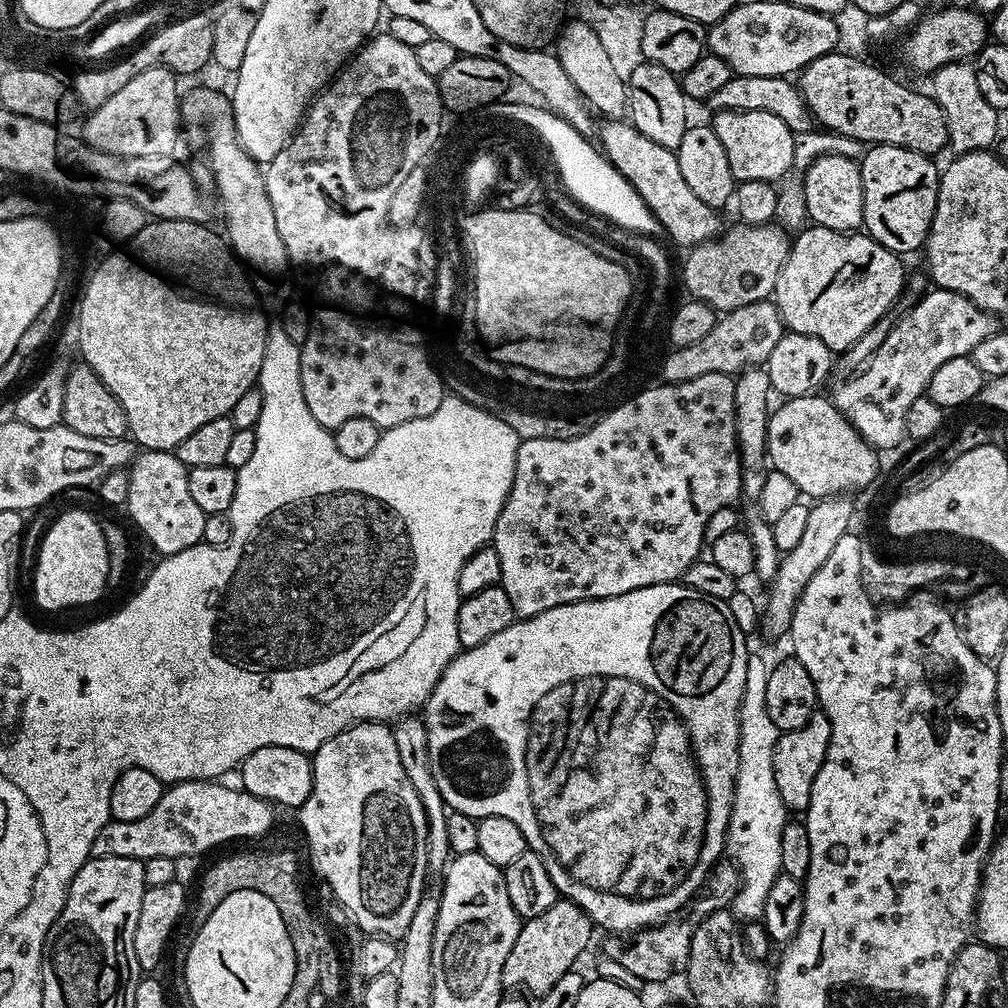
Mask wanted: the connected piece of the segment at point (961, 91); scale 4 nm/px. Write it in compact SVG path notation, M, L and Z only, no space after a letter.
M947 61L933 71L930 79L932 79L931 95L939 103L947 118L949 149L954 150L955 155L989 149L999 137L1000 112L999 109L990 106L986 98L982 98L975 65L971 61Z

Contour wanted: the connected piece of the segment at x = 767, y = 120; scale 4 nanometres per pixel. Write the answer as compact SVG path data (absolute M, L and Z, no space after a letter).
M726 110L716 112L713 117L713 120L710 120L710 127L714 134L718 134L718 142L722 142L726 158L730 158L730 170L737 182L741 180L780 182L791 173L794 134L786 126L786 122L782 122L782 118L774 118L774 114L766 114L762 110L745 112Z

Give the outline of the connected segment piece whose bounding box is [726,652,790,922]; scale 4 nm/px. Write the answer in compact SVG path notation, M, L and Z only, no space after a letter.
M756 652L749 653L747 658L744 694L743 698L740 700L740 745L738 746L738 774L736 775L736 785L734 786L734 802L727 809L728 828L726 827L726 852L733 863L735 863L740 870L740 889L738 890L737 896L734 898L730 907L732 917L736 919L737 922L763 921L764 911L766 910L766 898L768 895L770 895L770 886L774 886L774 882L782 874L780 870L780 867L782 866L782 830L790 819L790 813L788 809L785 808L782 798L778 794L778 786L774 782L774 746L778 742L781 732L778 731L778 729L776 729L774 726L774 721L770 719L770 714L766 713L766 682L768 681L769 671L770 668L768 662L765 662L765 660L760 655L756 654Z

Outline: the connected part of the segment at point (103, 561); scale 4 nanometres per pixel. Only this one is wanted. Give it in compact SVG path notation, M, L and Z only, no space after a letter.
M72 508L49 526L40 544L40 553L36 556L36 577L32 580L36 604L48 612L92 604L103 594L104 588L109 587L109 570L106 538L100 529L100 520L80 508Z

